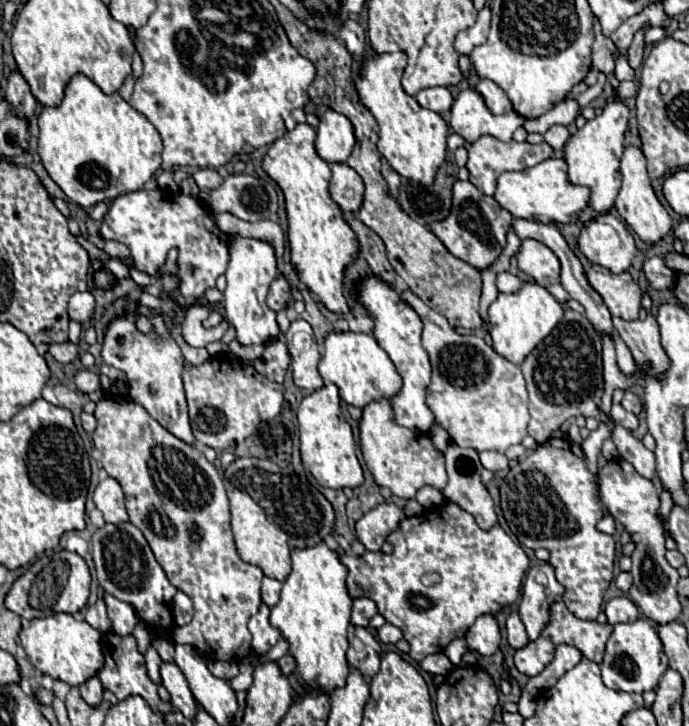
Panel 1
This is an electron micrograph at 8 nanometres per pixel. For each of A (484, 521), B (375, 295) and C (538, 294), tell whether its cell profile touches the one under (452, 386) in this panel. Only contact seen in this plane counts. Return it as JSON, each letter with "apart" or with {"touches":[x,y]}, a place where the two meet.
{"A":{"touches":[464,447]},"B":{"touches":[426,353]},"C":{"touches":[504,357]}}

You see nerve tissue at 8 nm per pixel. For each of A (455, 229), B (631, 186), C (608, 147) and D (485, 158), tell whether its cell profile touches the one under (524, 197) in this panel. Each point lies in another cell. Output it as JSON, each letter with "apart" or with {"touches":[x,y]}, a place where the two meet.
{"A":{"touches":[503,207]},"B":"apart","C":{"touches":[576,184]},"D":{"touches":[518,171]}}

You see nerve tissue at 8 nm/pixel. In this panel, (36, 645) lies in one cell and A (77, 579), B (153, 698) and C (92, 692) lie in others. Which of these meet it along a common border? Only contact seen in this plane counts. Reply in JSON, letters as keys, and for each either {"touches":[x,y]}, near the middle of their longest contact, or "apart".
{"A":{"touches":[64,612]},"B":{"touches":[102,653]},"C":{"touches":[87,679]}}

